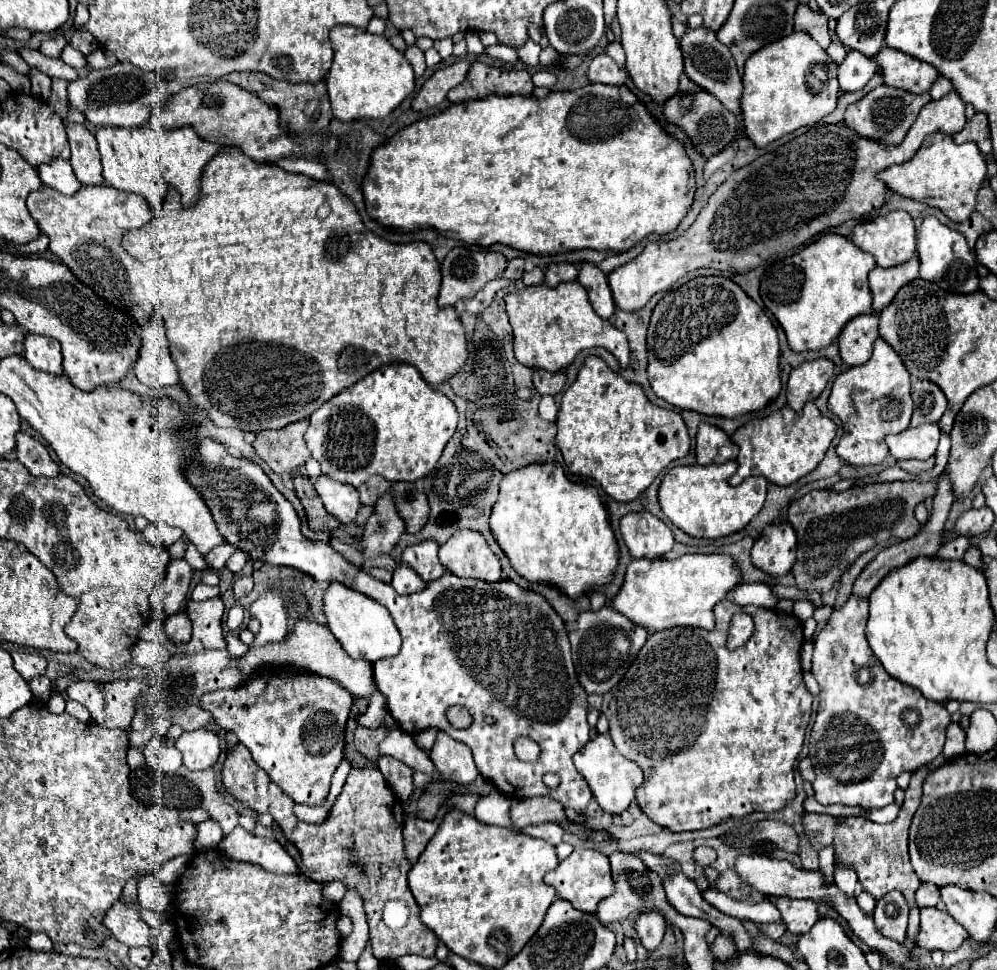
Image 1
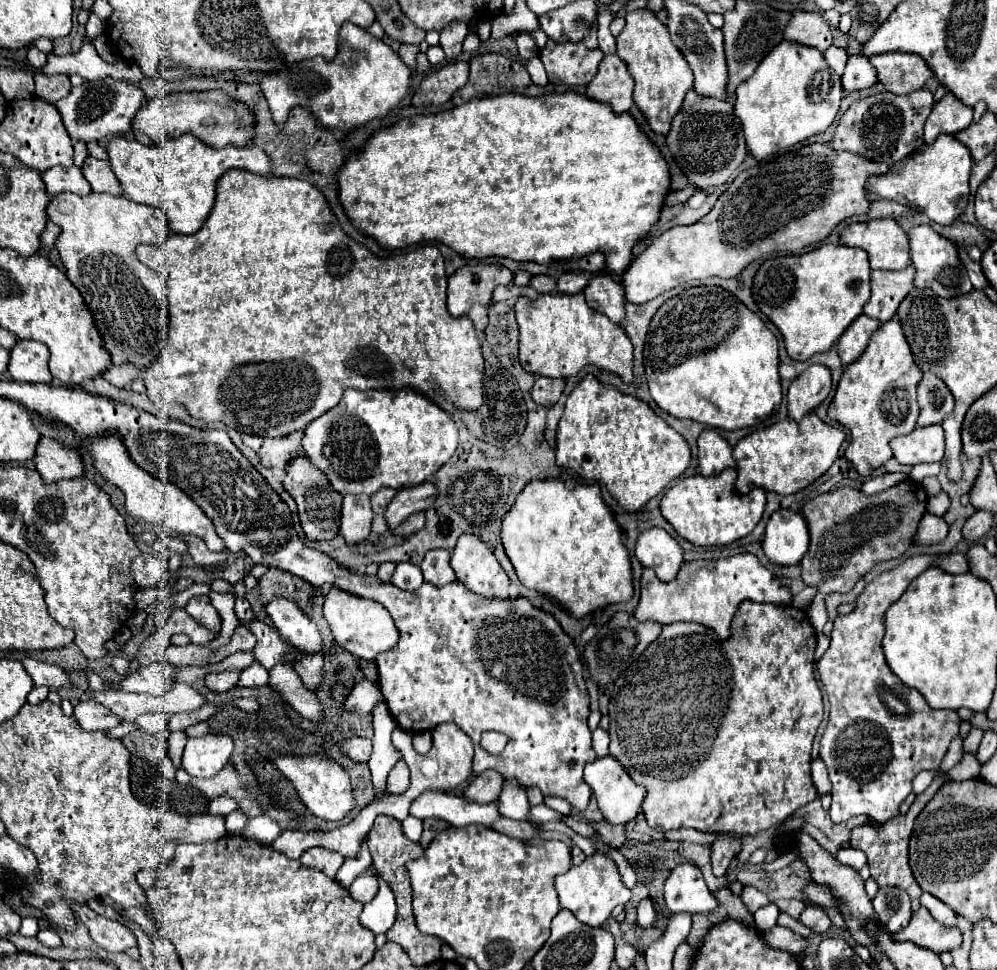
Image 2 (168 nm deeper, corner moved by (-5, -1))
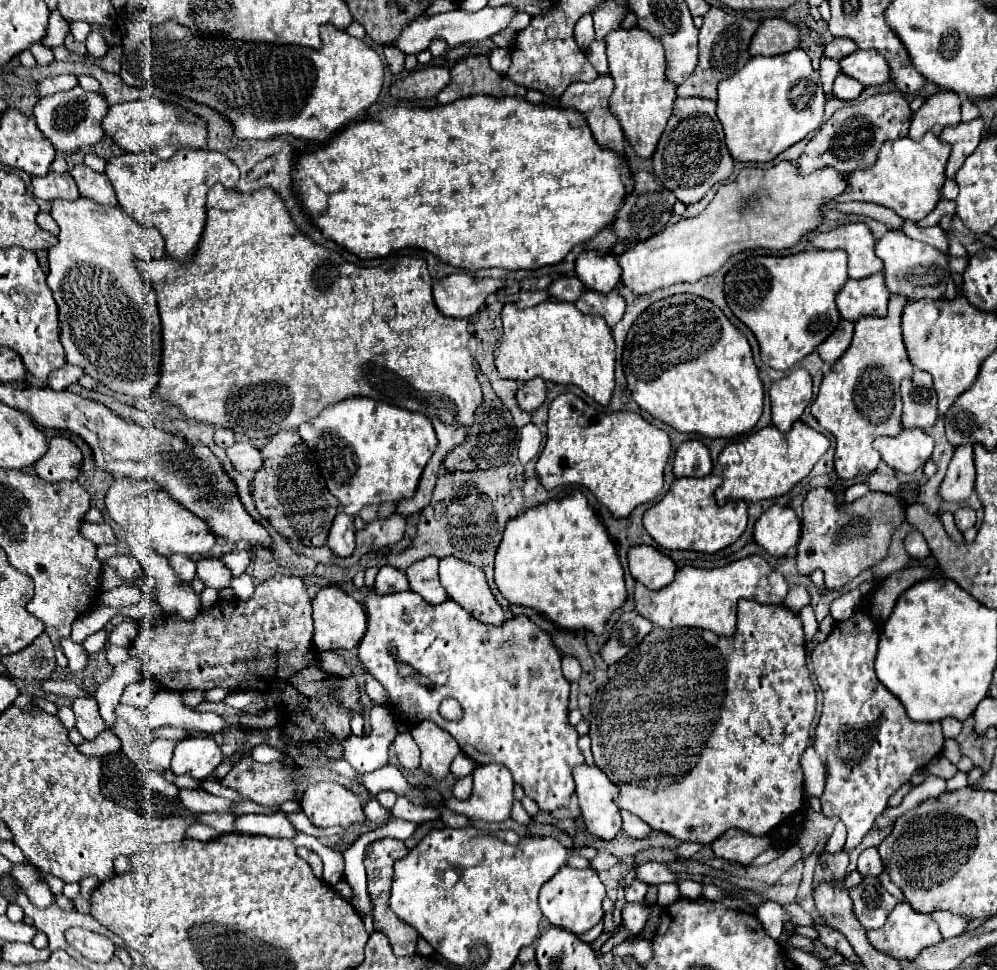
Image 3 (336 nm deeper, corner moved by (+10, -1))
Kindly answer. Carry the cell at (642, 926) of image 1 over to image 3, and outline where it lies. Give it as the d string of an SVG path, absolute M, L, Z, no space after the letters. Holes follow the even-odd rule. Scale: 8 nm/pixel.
M632 881L632 885L626 889L626 901L628 903L642 903L642 899L646 897L648 885L642 881Z

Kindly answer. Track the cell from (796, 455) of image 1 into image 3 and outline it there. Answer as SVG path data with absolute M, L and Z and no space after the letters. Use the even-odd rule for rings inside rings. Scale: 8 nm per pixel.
M800 419L792 425L788 433L778 431L778 427L774 425L758 429L726 445L720 453L718 467L722 473L722 485L716 489L716 501L720 505L732 499L744 499L754 503L786 495L796 483L800 483L812 471L818 459L826 453L828 445L830 441L826 435L814 431Z

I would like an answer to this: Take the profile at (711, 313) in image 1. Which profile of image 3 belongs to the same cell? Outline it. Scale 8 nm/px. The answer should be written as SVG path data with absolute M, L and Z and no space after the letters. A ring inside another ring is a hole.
M684 293L652 303L628 331L622 365L632 399L640 409L648 411L654 419L668 423L676 431L700 433L710 439L734 437L750 431L762 415L764 387L754 365L752 347L746 335L730 323L720 307L704 297Z

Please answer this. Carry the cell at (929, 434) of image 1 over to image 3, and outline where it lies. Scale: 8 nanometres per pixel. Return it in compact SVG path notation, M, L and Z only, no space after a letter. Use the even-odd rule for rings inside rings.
M902 429L896 437L878 437L874 447L880 451L882 461L902 473L912 473L922 467L934 449L934 439L920 429Z

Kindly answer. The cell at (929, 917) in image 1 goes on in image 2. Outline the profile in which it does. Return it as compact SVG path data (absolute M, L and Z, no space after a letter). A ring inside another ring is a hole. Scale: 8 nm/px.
M919 907L909 925L903 931L893 933L895 941L911 941L917 947L931 949L935 953L953 951L961 945L961 931L957 927L941 927L925 907Z

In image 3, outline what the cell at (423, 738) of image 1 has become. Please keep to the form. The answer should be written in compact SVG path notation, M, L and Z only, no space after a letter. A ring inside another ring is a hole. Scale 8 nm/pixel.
M410 731L398 733L394 739L394 747L396 747L396 755L398 761L404 769L416 769L420 763L420 749L416 747L416 741L412 739Z

